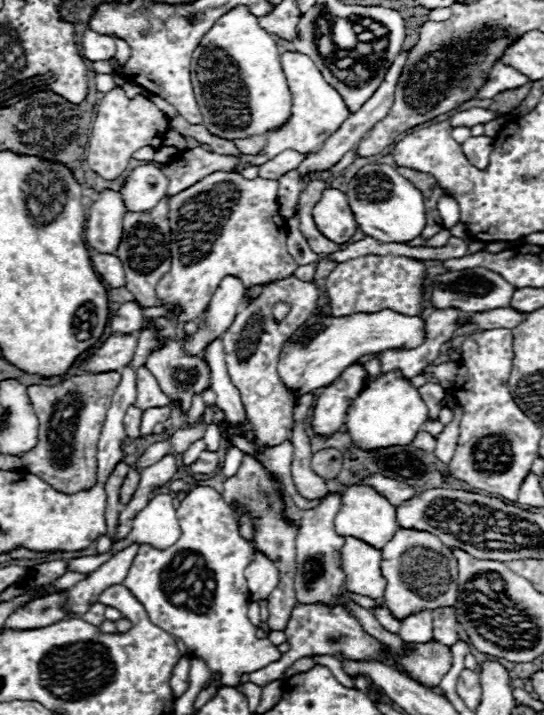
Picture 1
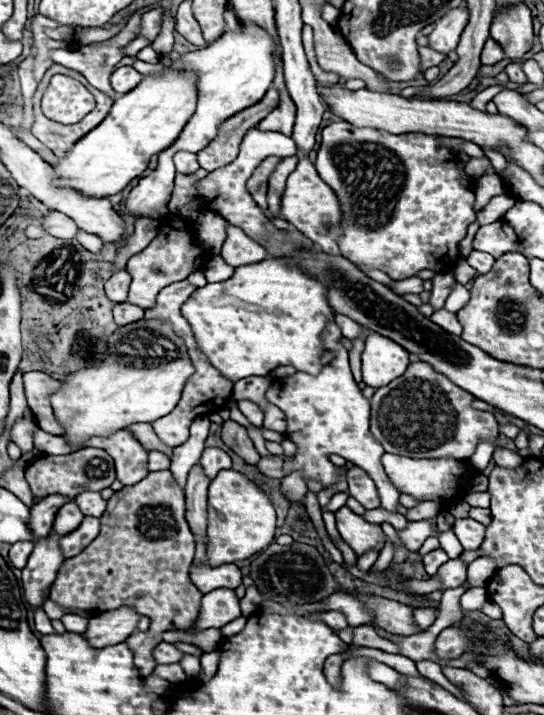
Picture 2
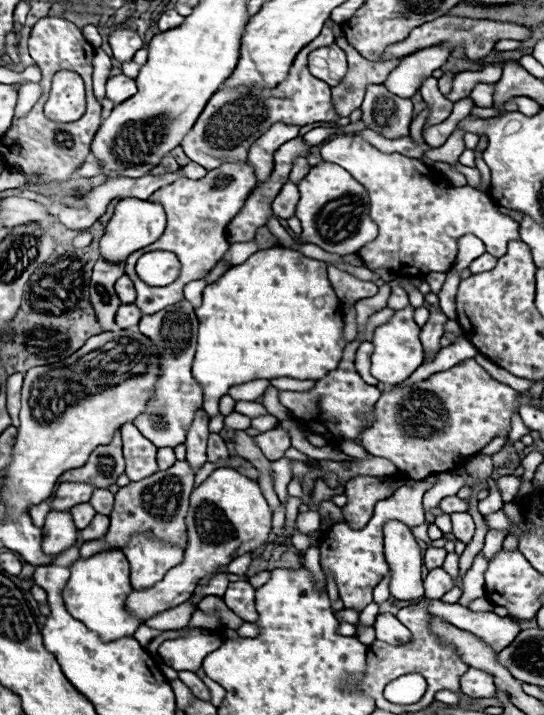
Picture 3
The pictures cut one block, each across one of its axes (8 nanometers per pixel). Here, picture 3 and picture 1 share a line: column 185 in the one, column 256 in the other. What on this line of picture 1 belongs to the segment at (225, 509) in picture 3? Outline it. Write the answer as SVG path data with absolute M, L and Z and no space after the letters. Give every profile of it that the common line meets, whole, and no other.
M258 550L254 560L256 562L252 562L246 570L246 578L248 578L248 588L252 592L252 602L258 602L266 600L268 594L278 586L278 568Z

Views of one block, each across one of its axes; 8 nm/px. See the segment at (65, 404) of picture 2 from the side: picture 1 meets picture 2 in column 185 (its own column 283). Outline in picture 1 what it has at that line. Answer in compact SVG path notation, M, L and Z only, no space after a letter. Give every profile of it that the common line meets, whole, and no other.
M382 310L374 314L354 314L344 318L334 316L310 316L284 344L278 358L278 376L284 386L296 396L310 394L318 388L334 382L350 364L364 354L384 352L392 348L414 348L424 338L424 320L418 316L402 316L394 310Z

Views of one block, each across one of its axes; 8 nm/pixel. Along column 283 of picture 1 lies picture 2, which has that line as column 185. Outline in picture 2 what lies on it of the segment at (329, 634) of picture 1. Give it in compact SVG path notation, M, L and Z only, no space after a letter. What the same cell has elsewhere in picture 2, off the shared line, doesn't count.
M186 654L186 656L180 660L180 666L184 668L184 672L186 672L188 678L194 678L194 676L200 672L200 658Z

